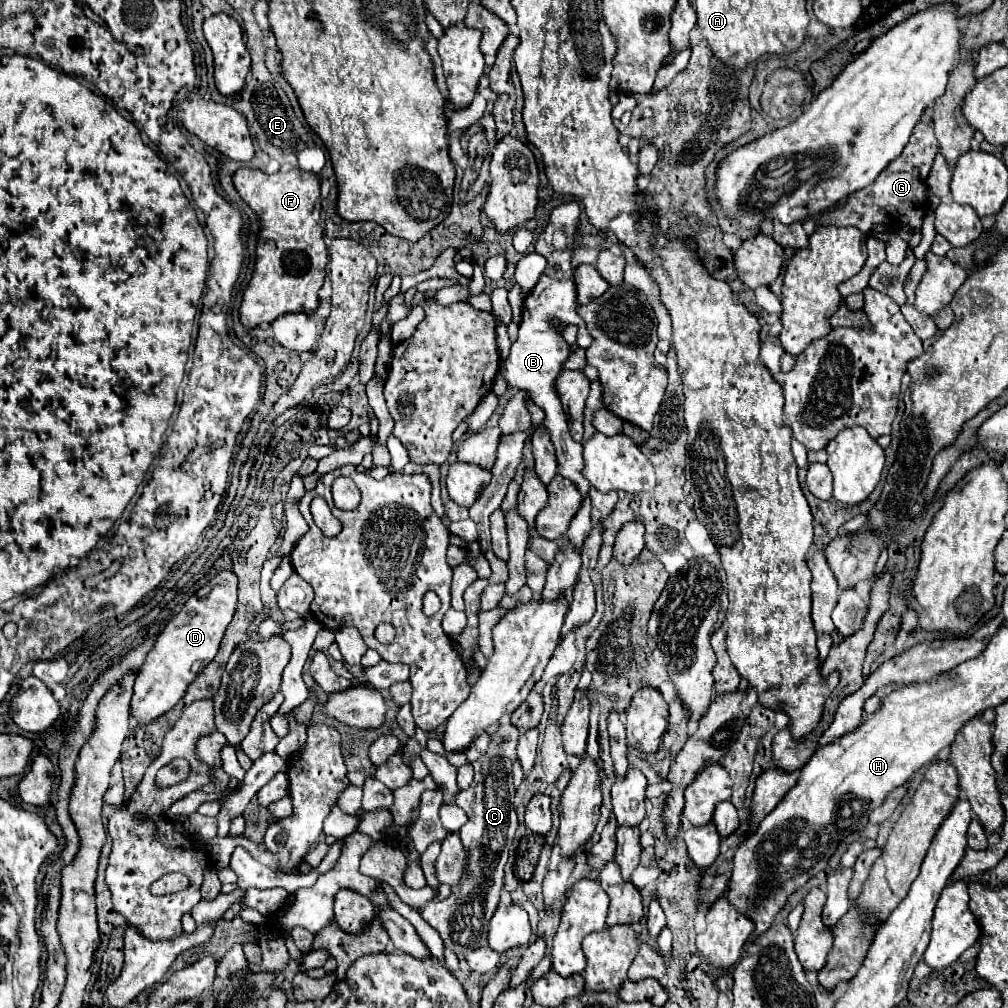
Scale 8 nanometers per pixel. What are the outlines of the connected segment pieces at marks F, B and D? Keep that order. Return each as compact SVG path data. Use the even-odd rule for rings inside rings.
M299 167L287 173L267 175L259 169L237 169L235 189L261 219L257 263L241 303L241 321L247 327L271 323L285 313L311 313L319 305L319 289L325 281L327 245L321 227L321 179Z
M541 275L537 285L529 291L529 295L523 301L523 319L519 323L519 339L511 345L509 357L501 363L499 375L507 381L507 387L511 389L527 389L535 397L535 405L539 405L545 411L543 425L551 433L551 441L555 445L559 473L573 483L577 483L577 489L581 489L581 495L585 497L589 491L589 481L585 479L583 471L583 447L581 443L575 443L569 435L569 421L567 413L563 409L563 403L557 395L555 381L559 373L563 371L563 363L569 357L569 343L563 339L559 329L565 329L567 325L579 325L577 341L585 341L585 345L591 345L591 335L587 331L585 321L577 315L577 287L573 279L555 279L549 275ZM553 321L559 321L555 325Z
M231 569L217 573L205 587L201 587L183 605L181 613L159 633L153 649L149 651L133 687L131 713L139 725L167 713L183 695L187 685L213 661L227 625L237 607L237 575Z

